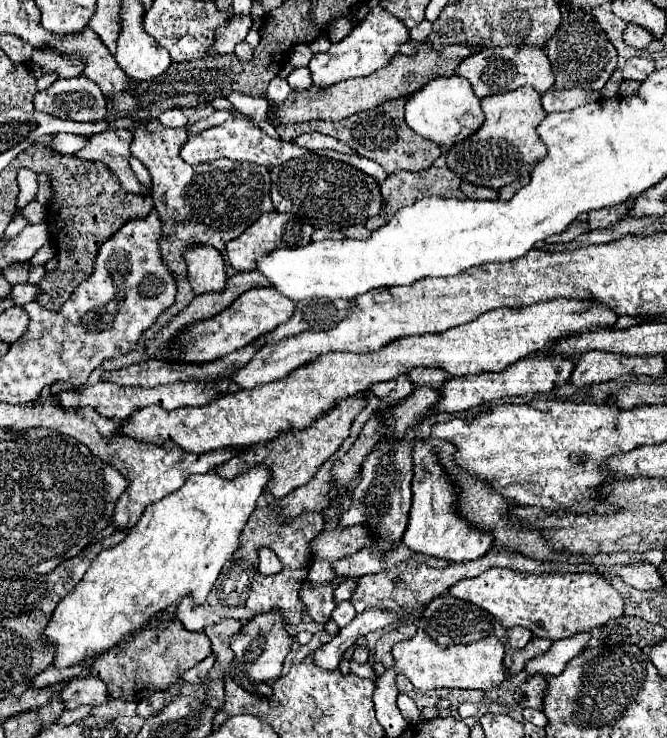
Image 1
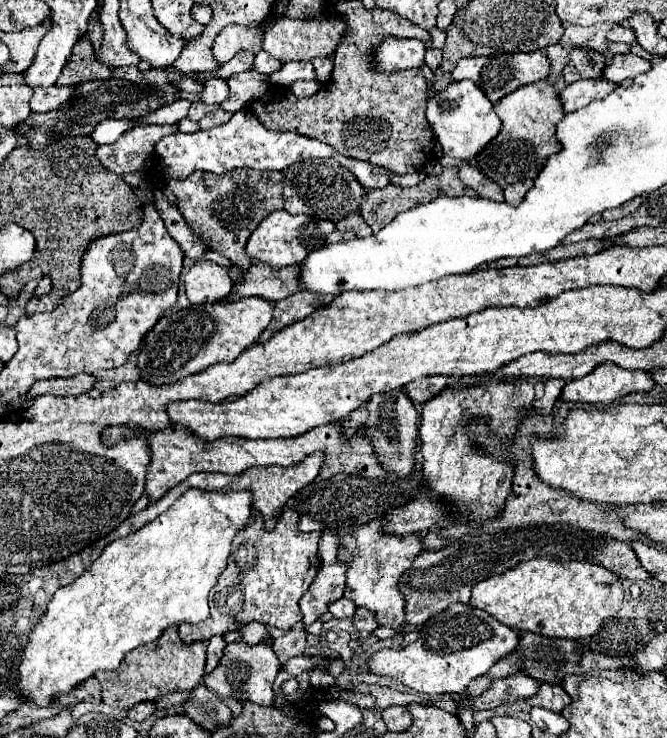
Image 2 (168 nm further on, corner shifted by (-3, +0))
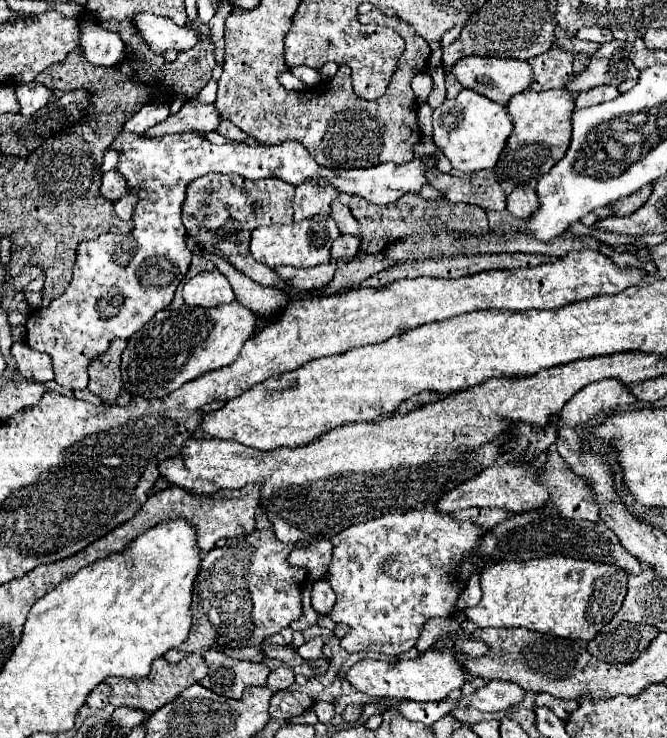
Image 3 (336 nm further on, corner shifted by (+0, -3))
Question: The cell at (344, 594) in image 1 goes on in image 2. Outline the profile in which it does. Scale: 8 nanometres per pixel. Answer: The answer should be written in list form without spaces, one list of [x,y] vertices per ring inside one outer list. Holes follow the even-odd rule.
[[[371,520],[369,524],[355,526],[347,536],[341,538],[343,548],[339,550],[339,560],[349,562],[345,598],[353,600],[357,606],[369,608],[375,612],[381,626],[401,628],[405,624],[403,614],[403,594],[397,588],[399,576],[411,566],[413,558],[421,550],[421,540],[417,534],[409,536],[387,536],[381,532],[381,520]]]

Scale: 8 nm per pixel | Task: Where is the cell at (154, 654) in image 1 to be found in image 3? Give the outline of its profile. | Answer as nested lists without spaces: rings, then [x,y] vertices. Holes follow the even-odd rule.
[[[192,653],[186,659],[182,659],[180,663],[168,663],[164,657],[154,659],[152,663],[152,671],[148,677],[144,679],[126,679],[126,677],[110,677],[106,679],[106,683],[112,687],[110,693],[110,703],[114,707],[132,707],[132,709],[140,709],[144,713],[152,713],[158,707],[170,703],[174,697],[178,697],[186,687],[198,683],[204,675],[206,675],[208,667],[202,659],[200,653]]]

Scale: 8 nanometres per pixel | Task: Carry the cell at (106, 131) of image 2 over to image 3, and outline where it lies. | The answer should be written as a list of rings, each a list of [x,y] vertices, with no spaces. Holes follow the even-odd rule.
[[[144,105],[132,119],[126,121],[124,131],[132,131],[132,133],[146,133],[150,127],[154,127],[156,123],[164,121],[170,115],[170,107],[168,105]]]

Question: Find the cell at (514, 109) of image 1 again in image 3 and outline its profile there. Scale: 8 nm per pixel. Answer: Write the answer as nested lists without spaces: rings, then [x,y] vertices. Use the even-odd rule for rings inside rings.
[[[550,89],[542,93],[524,91],[510,99],[508,113],[514,121],[514,131],[502,151],[494,171],[514,185],[536,185],[536,181],[558,163],[570,147],[570,115],[574,113],[574,95],[568,89]]]

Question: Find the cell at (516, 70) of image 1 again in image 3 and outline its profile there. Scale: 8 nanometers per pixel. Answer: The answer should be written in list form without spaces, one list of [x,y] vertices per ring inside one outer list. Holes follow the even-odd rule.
[[[464,57],[458,63],[450,67],[452,75],[466,87],[472,89],[500,105],[508,105],[510,97],[516,93],[522,93],[532,83],[532,67],[526,61],[514,61],[514,59],[496,59],[496,57]]]

